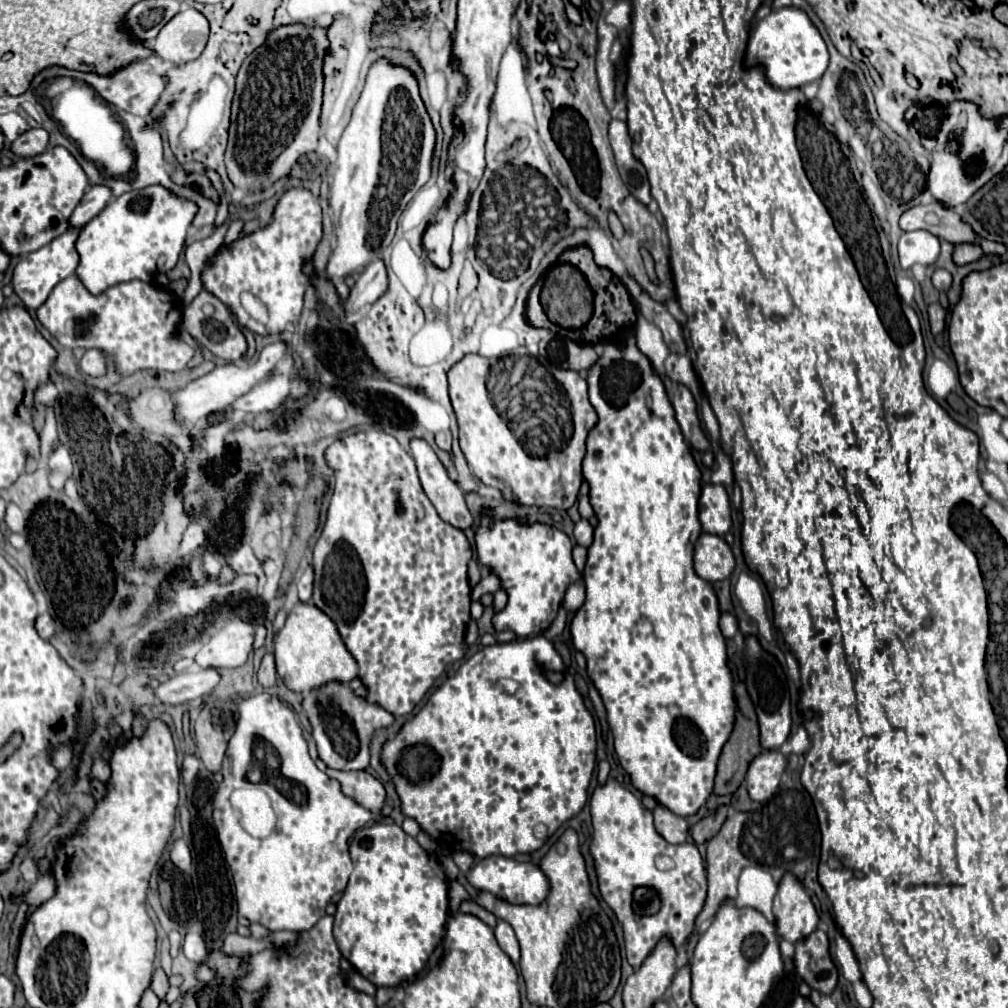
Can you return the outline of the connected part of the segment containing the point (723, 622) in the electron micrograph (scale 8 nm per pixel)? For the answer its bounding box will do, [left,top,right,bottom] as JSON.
[720,614,738,638]

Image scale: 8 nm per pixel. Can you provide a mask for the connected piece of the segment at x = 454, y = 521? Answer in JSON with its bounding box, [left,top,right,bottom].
[410,438,472,530]

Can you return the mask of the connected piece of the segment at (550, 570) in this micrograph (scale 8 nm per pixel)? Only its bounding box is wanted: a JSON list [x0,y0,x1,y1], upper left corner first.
[474,508,580,638]

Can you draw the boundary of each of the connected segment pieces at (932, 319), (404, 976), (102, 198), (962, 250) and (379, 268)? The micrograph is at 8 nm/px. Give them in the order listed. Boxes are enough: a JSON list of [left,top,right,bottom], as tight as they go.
[[928,302,946,335],[334,824,448,986],[70,186,112,230],[953,243,983,266],[344,258,386,312]]

